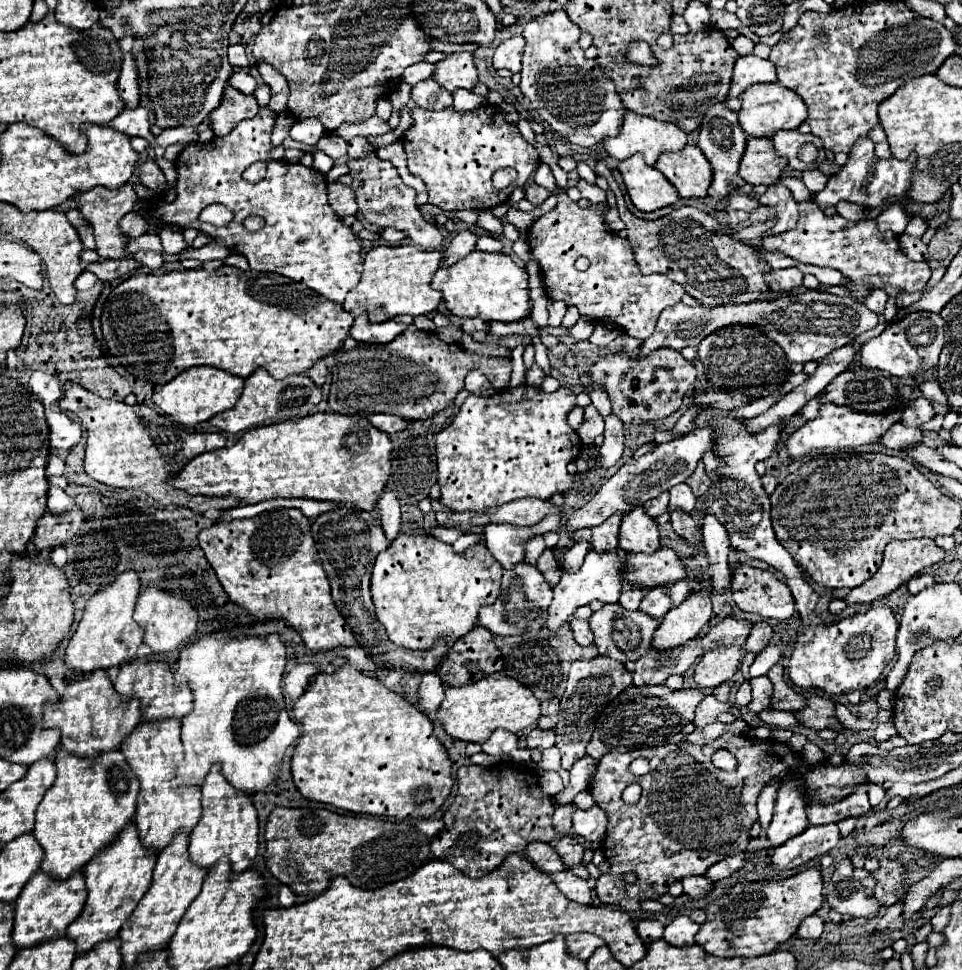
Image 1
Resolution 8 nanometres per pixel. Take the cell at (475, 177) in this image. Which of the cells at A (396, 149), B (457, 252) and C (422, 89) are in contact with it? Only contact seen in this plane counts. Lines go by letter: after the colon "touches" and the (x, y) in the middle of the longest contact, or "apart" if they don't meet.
A: touches (403, 146)
B: apart
C: touches (431, 109)

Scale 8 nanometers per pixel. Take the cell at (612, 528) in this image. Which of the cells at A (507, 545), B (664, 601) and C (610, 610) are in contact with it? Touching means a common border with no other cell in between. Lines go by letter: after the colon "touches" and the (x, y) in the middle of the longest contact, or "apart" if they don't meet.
A: apart
B: apart
C: apart

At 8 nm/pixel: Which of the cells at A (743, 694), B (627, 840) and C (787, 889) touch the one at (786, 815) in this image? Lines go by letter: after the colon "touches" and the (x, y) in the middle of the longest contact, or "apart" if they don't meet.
A: apart
B: touches (799, 782)
C: apart

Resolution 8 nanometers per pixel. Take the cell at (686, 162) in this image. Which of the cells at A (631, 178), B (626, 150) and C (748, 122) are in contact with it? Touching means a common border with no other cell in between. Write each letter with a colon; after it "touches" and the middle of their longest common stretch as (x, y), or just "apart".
A: touches (667, 180)
B: touches (669, 151)
C: apart

